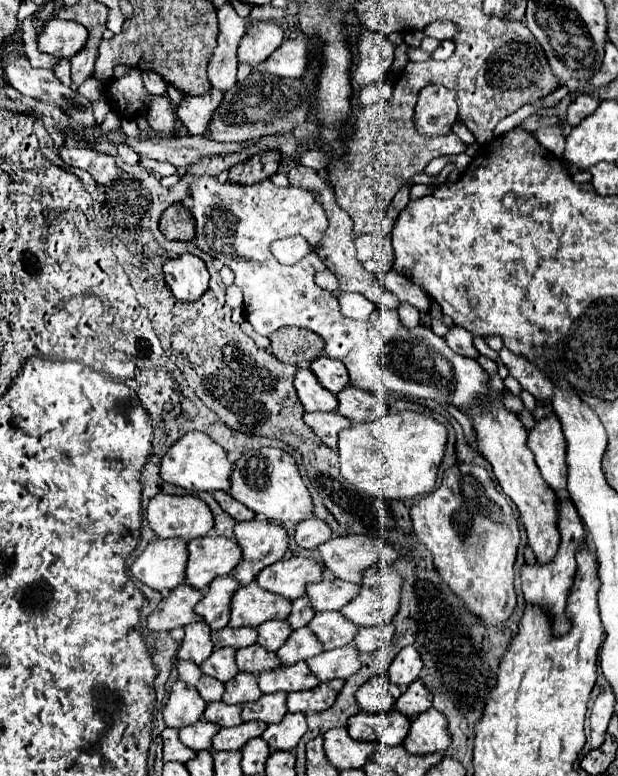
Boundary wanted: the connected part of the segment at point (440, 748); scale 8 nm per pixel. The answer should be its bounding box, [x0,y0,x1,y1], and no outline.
[403,708,451,754]

